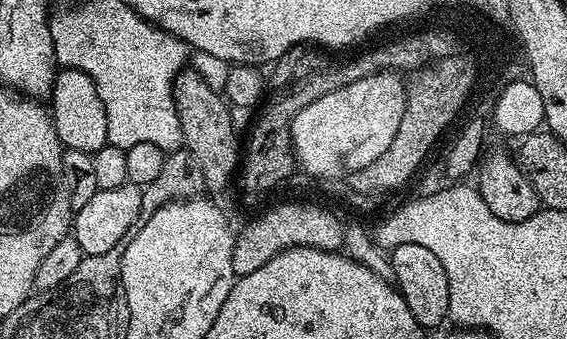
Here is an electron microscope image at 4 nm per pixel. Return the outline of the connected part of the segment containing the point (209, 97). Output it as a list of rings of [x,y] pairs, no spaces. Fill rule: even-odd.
[[[192,68],[177,74],[173,82],[173,99],[179,116],[181,137],[186,150],[202,169],[204,186],[208,193],[221,191],[236,173],[240,158],[241,144],[235,132],[232,109],[224,97],[201,78]]]

